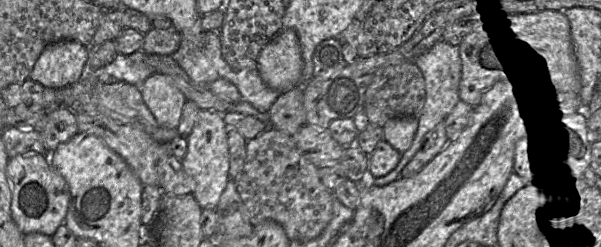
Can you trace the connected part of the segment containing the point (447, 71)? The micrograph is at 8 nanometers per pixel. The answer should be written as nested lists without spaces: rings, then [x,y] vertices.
[[[443,40],[439,41],[430,50],[418,56],[414,63],[421,70],[425,80],[426,100],[422,111],[417,116],[418,129],[414,136],[413,143],[407,151],[401,154],[398,165],[391,172],[382,177],[370,177],[370,180],[365,183],[371,183],[375,186],[385,186],[399,179],[403,168],[422,146],[426,133],[439,123],[442,123],[442,120],[444,120],[447,114],[449,114],[460,101],[459,84],[461,79],[461,59],[458,46],[450,45]]]

